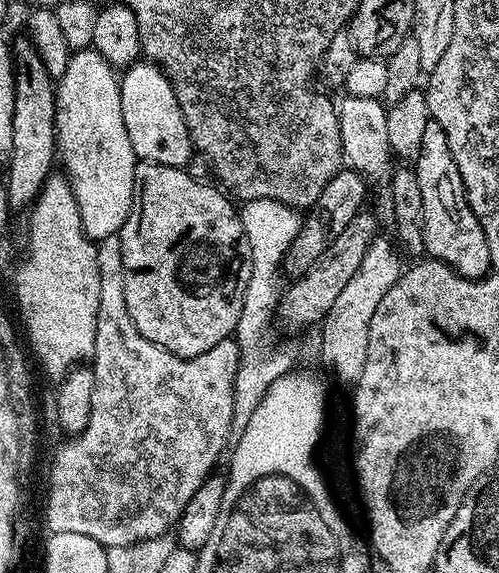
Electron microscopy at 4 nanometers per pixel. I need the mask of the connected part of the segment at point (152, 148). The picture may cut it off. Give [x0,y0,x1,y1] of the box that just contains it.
[120,63,192,166]

